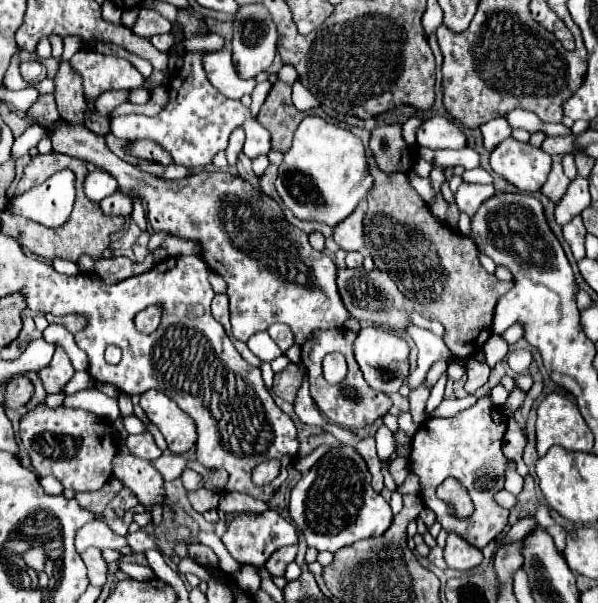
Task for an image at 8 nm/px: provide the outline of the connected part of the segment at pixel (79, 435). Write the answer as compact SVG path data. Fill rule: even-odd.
M40 403L26 415L22 415L20 439L30 455L36 475L38 477L52 475L74 493L96 491L112 475L110 459L116 455L118 445L114 443L110 425L106 425L104 419L90 411L70 407L50 409L46 403Z

